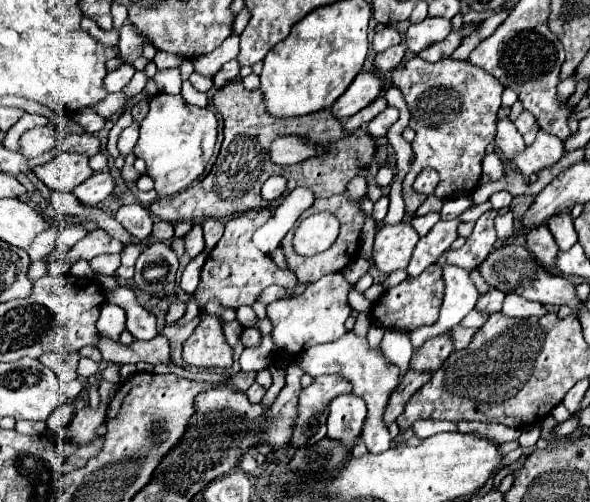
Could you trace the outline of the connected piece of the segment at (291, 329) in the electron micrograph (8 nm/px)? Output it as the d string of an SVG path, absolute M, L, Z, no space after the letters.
M336 272L336 274L326 274L318 282L308 284L300 296L292 296L268 304L266 312L274 326L272 330L272 342L276 346L274 358L282 360L286 356L284 350L288 352L290 358L296 358L310 346L332 342L338 340L342 334L346 334L344 322L352 312L352 308L348 306L348 290L350 284L340 272Z

